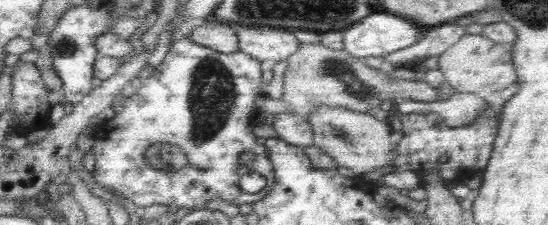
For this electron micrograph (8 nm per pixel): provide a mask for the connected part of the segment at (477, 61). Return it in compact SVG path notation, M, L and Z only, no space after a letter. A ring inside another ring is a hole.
M467 33L439 56L438 69L456 92L473 92L471 86L491 86L493 90L505 90L511 84L516 87L518 82L511 53L511 45L492 42L481 34Z

